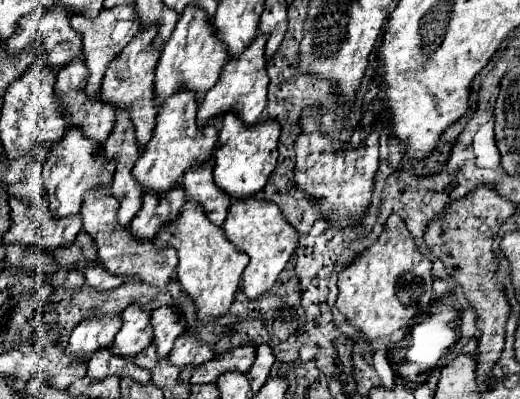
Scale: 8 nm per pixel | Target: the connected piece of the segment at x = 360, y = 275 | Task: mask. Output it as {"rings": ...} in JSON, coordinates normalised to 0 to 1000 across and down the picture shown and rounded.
{"rings":[[[750,539],[742,549],[735,589],[650,684],[650,724],[654,734],[646,769],[669,794],[673,815],[692,825],[696,840],[712,850],[712,865],[719,875],[727,865],[758,865],[777,850],[781,830],[796,815],[796,799],[812,799],[831,764],[831,654],[804,629],[788,579],[781,574],[781,559],[765,539]]]}

